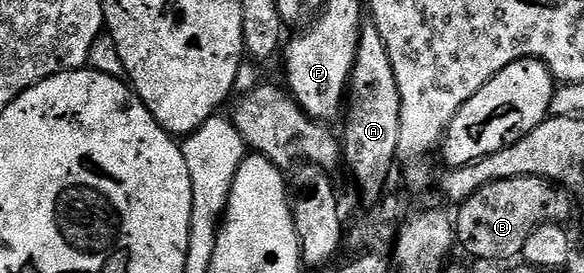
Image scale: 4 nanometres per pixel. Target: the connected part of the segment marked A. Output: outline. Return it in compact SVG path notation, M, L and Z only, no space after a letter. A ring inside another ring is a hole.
M369 23L361 30L359 47L347 90L349 126L343 133L343 157L347 169L357 176L365 197L372 203L380 202L386 192L385 184L393 173L393 160L399 156L399 87L395 83L395 71L391 69L391 55L387 55L387 43L379 35L376 25Z

